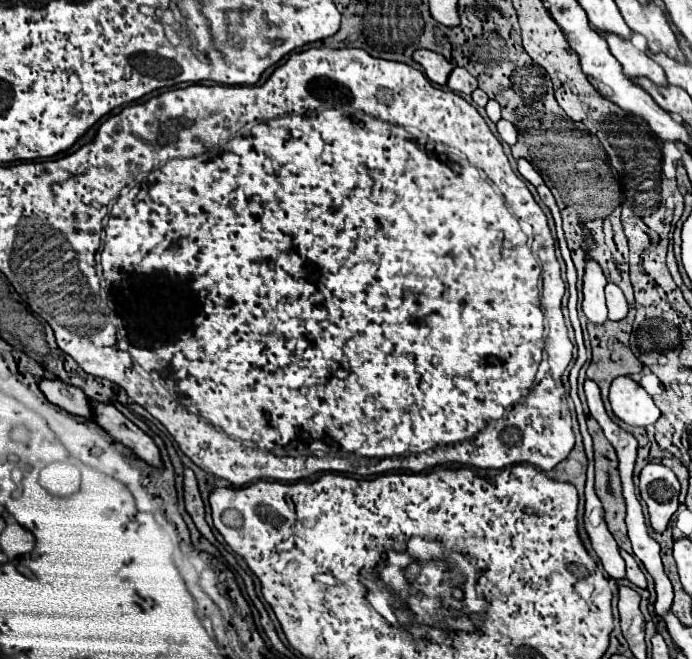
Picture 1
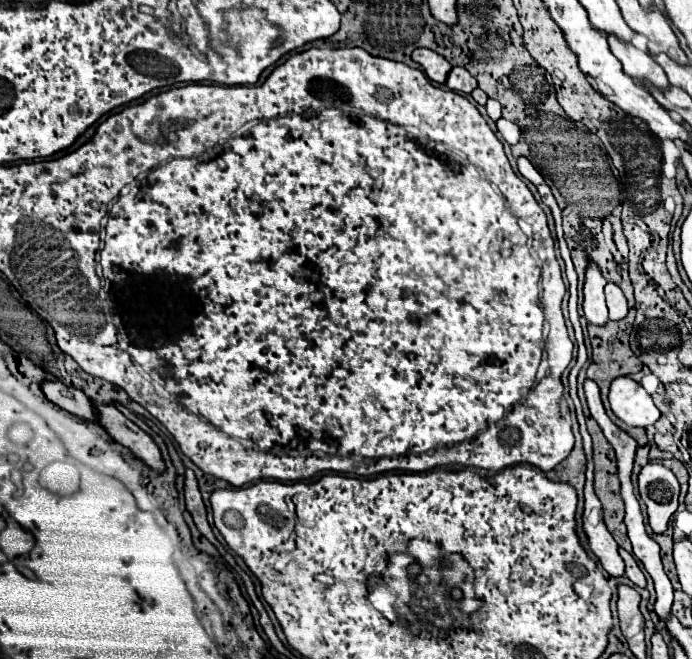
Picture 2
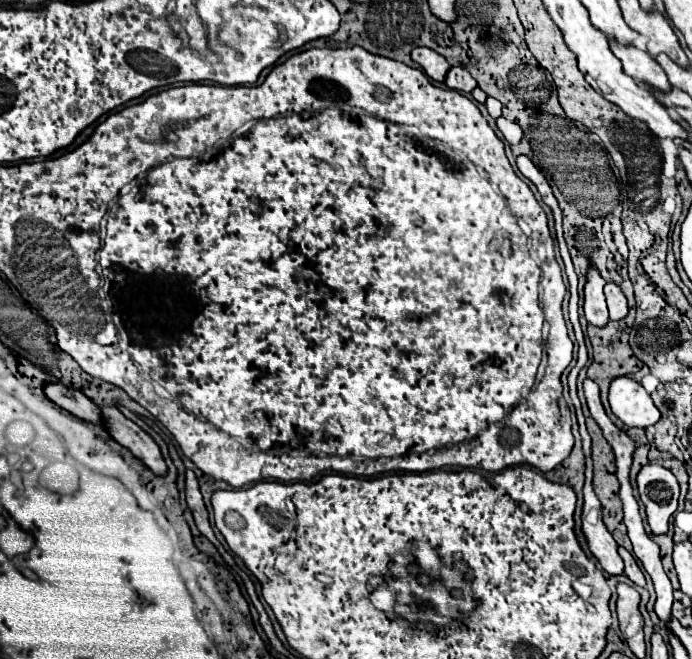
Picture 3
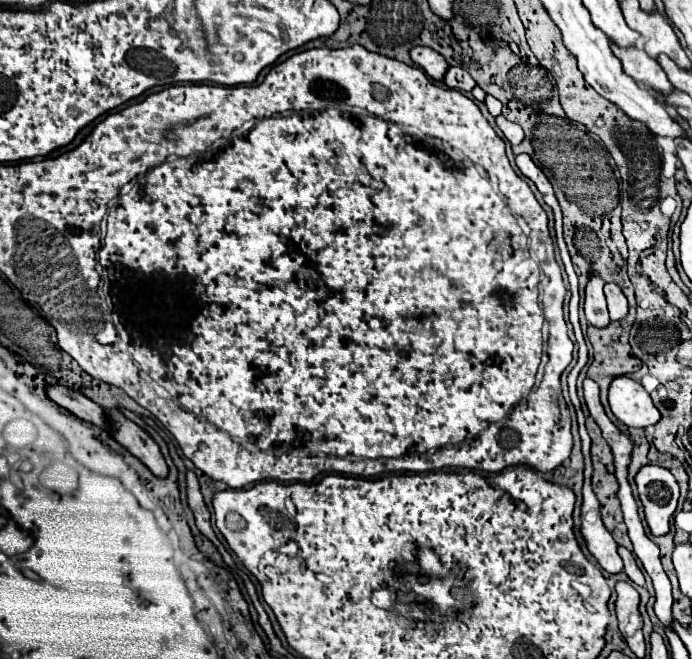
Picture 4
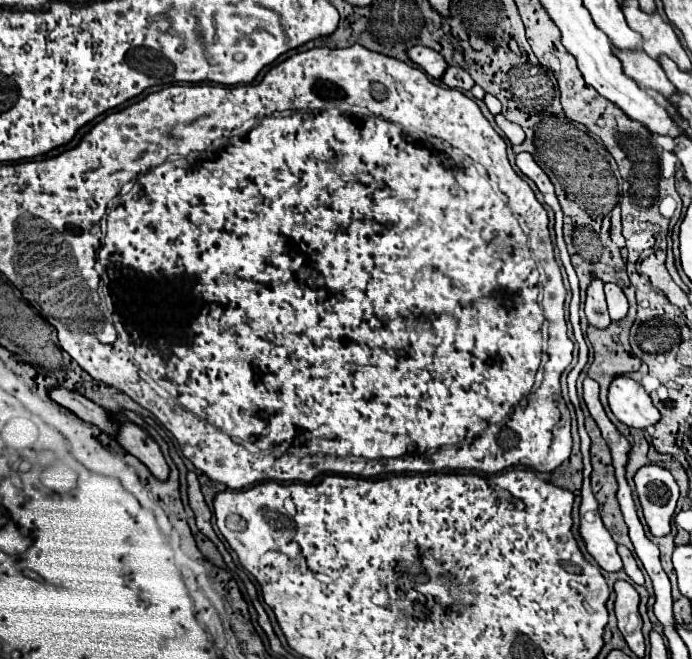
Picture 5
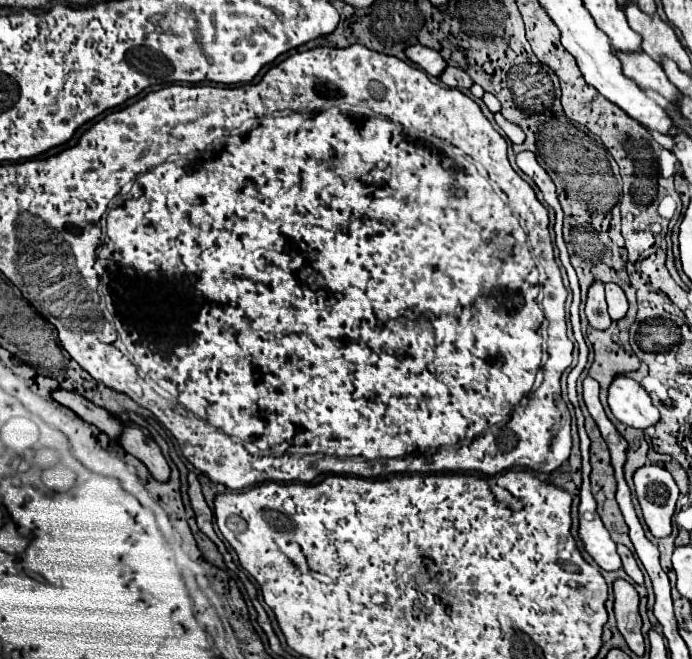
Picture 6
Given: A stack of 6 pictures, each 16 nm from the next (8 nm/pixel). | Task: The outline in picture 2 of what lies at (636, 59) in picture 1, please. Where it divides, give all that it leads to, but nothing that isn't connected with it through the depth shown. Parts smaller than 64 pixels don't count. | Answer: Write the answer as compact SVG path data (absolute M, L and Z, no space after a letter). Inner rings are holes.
M608 36L608 44L612 54L622 62L624 72L632 76L636 82L646 80L660 90L670 88L664 70L660 68L660 64L656 64L656 60L648 52L638 50L632 44L620 44L620 40L614 40L614 36Z

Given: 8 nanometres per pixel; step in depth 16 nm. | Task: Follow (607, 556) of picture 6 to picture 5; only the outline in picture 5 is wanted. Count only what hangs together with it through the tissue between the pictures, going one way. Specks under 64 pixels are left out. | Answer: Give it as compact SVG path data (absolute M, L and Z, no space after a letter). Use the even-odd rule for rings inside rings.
M590 502L580 504L580 536L586 544L588 554L600 564L600 568L606 572L616 572L622 568L622 560L616 552L616 542L604 528L598 512L590 508Z

